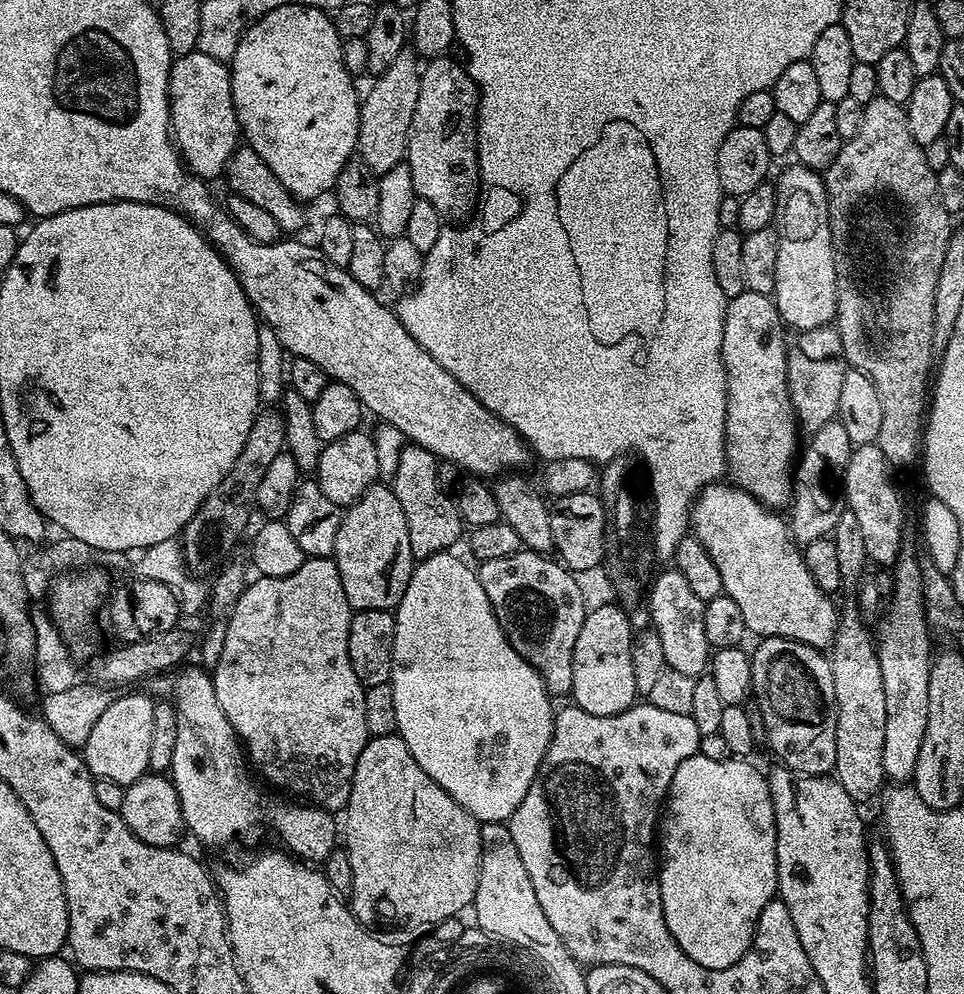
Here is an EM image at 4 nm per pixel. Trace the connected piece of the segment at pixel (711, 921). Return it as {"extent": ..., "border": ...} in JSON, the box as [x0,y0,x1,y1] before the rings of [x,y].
{"extent":[658,755,778,970],"border":[[[702,755],[691,756],[674,770],[674,778],[668,787],[666,803],[662,808],[662,819],[658,824],[658,879],[660,881],[660,897],[662,898],[662,914],[666,918],[666,926],[682,946],[682,950],[698,966],[709,968],[710,970],[726,970],[726,966],[734,966],[752,947],[752,940],[756,936],[756,923],[760,921],[762,910],[777,895],[778,889],[778,862],[776,861],[776,819],[774,818],[774,806],[770,798],[768,789],[768,777],[762,771],[759,772],[754,765],[748,764],[744,758],[729,758],[722,762],[714,762],[711,758]]]}

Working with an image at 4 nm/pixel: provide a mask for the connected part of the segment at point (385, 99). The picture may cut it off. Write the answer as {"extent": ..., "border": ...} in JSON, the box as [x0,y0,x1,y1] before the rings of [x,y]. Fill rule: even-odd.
{"extent":[356,50,422,174],"border":[[[405,50],[402,54],[398,54],[398,58],[394,58],[394,62],[390,62],[386,71],[373,79],[376,81],[369,86],[368,93],[363,93],[360,101],[356,152],[358,159],[366,162],[366,166],[370,166],[370,170],[374,170],[377,174],[394,170],[394,166],[405,163],[410,122],[414,118],[414,106],[418,106],[421,71],[422,64],[417,53]]]}

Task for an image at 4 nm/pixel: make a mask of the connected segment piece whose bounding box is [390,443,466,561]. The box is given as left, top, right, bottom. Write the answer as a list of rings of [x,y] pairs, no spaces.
[[[409,443],[400,451],[396,473],[390,477],[390,486],[406,514],[406,527],[410,530],[410,550],[417,561],[439,552],[447,552],[452,543],[466,532],[464,519],[456,508],[455,499],[447,496],[440,482],[440,469],[436,455],[422,446]]]

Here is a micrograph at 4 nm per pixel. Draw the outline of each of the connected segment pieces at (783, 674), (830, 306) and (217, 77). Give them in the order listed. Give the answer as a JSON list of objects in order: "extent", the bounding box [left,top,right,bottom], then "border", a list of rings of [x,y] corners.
[{"extent":[751,636,836,776],"border":[[[766,636],[759,641],[756,649],[751,649],[752,687],[751,695],[761,707],[765,718],[766,744],[772,747],[779,763],[802,776],[826,776],[835,769],[836,749],[836,699],[834,698],[834,678],[832,661],[821,649],[812,648],[797,640],[787,640],[781,636]]]},{"extent":[772,163,836,333],"border":[[[793,163],[793,168],[788,168],[781,174],[780,180],[775,181],[776,185],[776,218],[774,227],[780,233],[778,242],[778,266],[774,270],[774,290],[772,296],[776,301],[776,309],[780,311],[780,318],[789,329],[796,328],[797,333],[815,328],[823,328],[831,325],[836,318],[836,275],[834,274],[834,254],[832,253],[832,231],[830,230],[830,218],[828,217],[828,191],[824,185],[823,175],[817,169],[805,168],[803,164]]]},{"extent":[168,51,242,182],"border":[[[200,51],[177,56],[168,79],[168,101],[172,115],[172,135],[180,149],[180,159],[200,180],[213,182],[225,175],[230,158],[242,140],[234,110],[232,74],[229,65]]]}]

